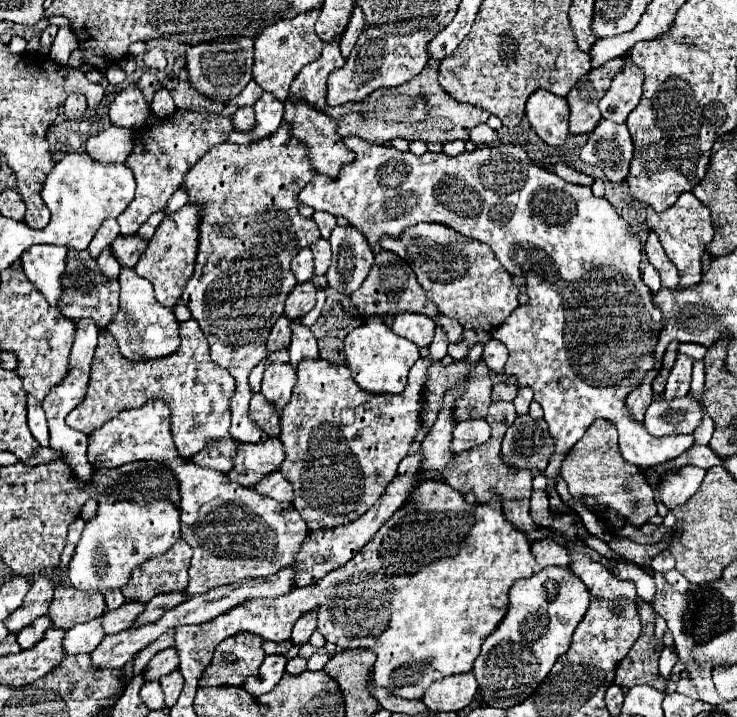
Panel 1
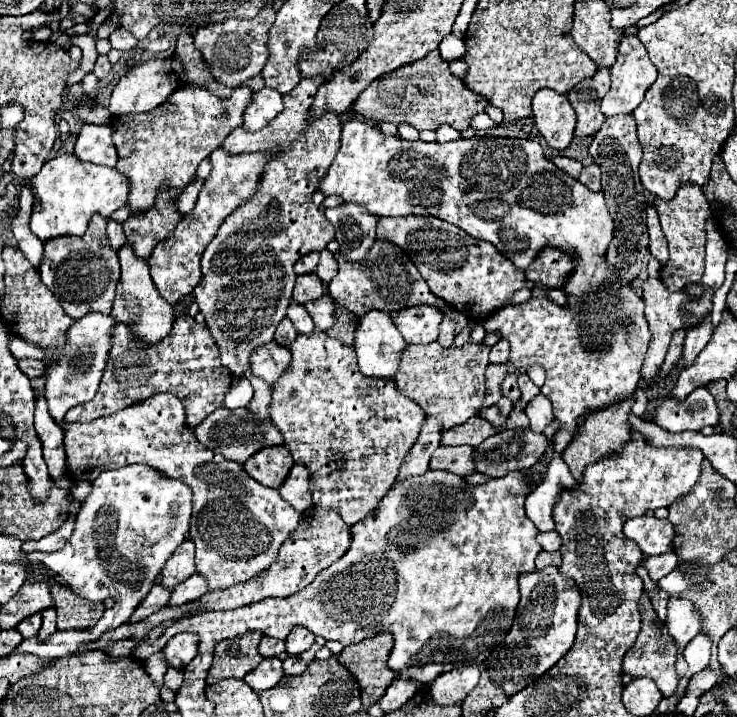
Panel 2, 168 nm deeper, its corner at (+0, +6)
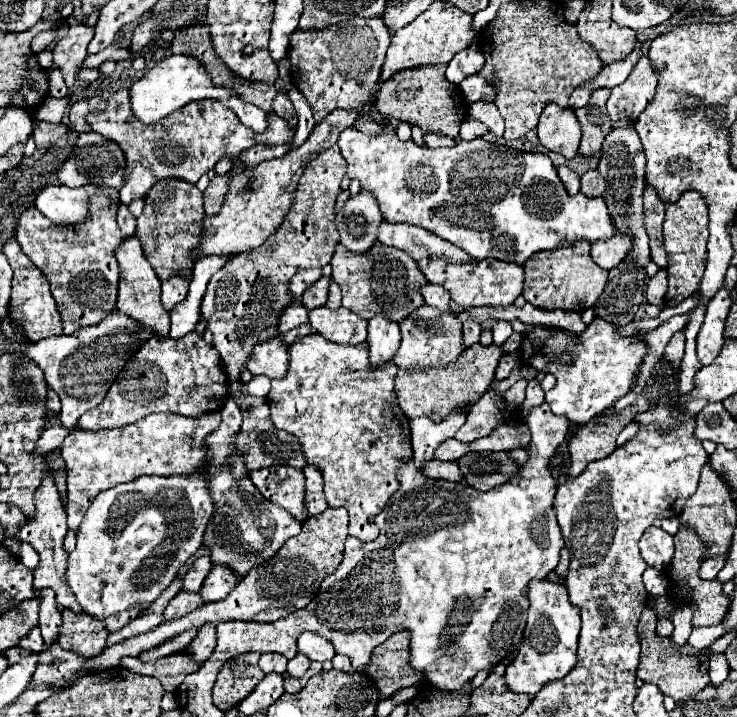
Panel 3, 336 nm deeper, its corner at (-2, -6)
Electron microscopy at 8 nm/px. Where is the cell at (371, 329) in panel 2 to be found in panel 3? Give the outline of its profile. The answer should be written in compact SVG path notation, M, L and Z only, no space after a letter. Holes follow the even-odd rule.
M385 316L371 318L367 344L369 344L371 366L381 366L381 364L389 362L401 344L399 324L387 320Z

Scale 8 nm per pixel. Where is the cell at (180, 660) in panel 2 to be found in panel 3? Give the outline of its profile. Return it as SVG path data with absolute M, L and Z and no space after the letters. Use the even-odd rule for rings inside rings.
M205 624L185 650L197 664L203 664L215 650L215 624Z

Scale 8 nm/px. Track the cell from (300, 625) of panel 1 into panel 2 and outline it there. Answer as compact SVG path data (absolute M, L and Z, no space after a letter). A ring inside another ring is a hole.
M297 626L297 628L291 630L291 634L287 636L285 642L287 642L287 654L289 656L299 656L299 654L307 652L313 646L315 636L307 628Z

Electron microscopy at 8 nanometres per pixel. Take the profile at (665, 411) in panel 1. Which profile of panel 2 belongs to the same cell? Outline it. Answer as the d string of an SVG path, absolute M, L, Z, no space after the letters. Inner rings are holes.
M697 388L681 404L675 404L675 400L663 400L655 410L655 424L669 432L701 430L703 426L715 428L719 424L719 408L707 388Z

